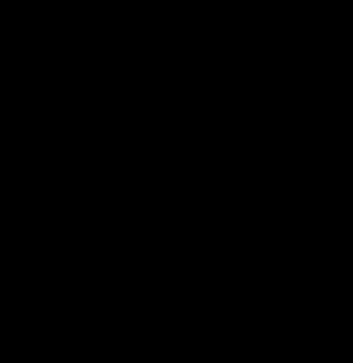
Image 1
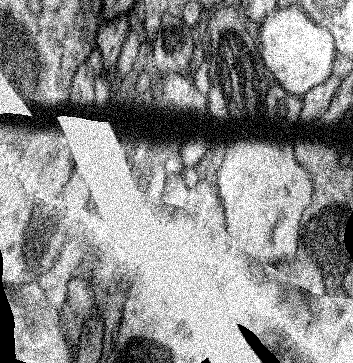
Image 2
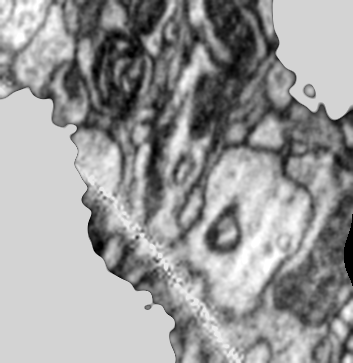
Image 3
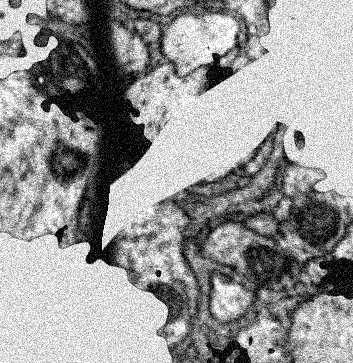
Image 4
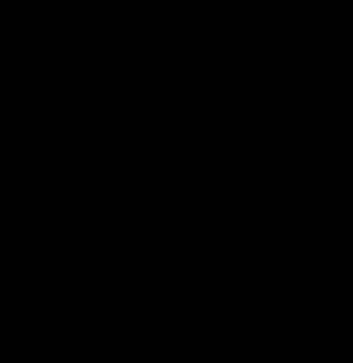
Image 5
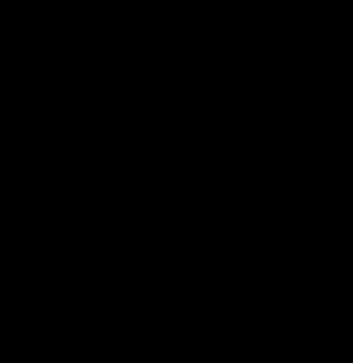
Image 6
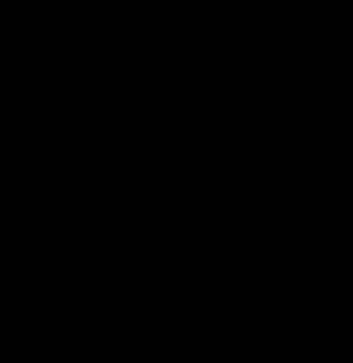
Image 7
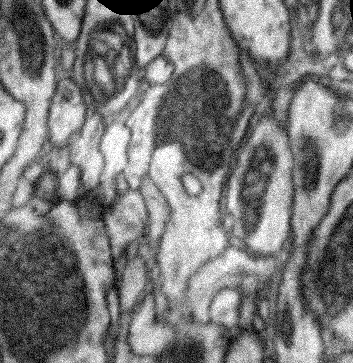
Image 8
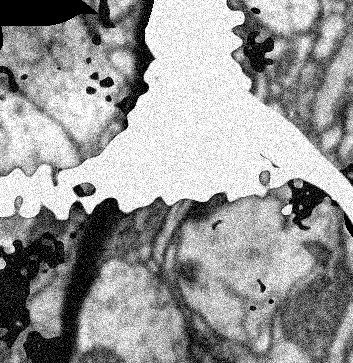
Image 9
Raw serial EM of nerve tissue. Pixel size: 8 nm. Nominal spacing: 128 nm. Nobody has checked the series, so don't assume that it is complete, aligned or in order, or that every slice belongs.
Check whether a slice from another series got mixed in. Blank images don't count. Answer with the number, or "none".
4

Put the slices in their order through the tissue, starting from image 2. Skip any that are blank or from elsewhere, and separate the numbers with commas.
2, 9, 3, 8

